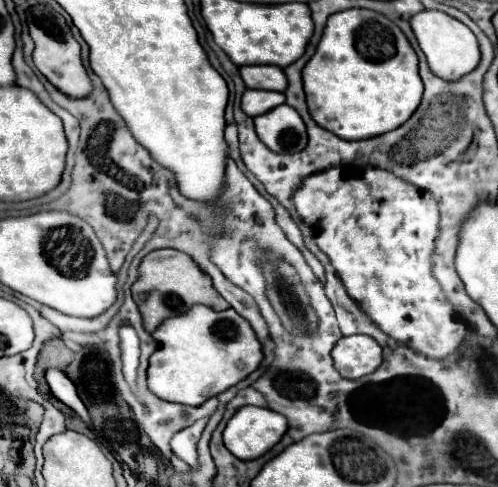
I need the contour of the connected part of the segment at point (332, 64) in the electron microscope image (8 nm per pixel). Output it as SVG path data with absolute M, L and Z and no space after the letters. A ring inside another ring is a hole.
M370 9L334 13L314 57L302 69L312 119L342 139L370 139L400 127L422 99L418 57L396 23Z

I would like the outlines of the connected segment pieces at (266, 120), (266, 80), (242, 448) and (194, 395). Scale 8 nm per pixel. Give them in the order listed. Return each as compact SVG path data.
M280 105L254 117L260 141L276 153L294 153L306 147L306 125L290 105Z
M252 65L240 67L240 75L248 89L268 89L268 91L286 91L288 79L284 69L276 65Z
M242 407L224 429L224 445L238 459L252 461L270 451L286 433L286 417L266 407Z
M196 305L180 317L172 317L160 325L152 337L160 343L150 357L148 387L160 399L198 407L210 397L220 395L238 381L246 379L262 363L262 343L250 323L234 309L214 311Z

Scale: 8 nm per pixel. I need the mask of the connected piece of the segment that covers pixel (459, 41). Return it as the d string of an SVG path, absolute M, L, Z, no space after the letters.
M422 11L412 17L412 29L424 51L430 71L444 81L458 81L462 75L472 73L480 63L480 47L476 35L458 19L442 11Z

